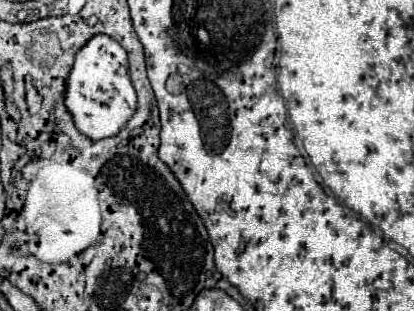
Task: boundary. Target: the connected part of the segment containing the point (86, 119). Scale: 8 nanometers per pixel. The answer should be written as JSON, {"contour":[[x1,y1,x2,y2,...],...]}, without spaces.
{"contour":[[108,35,92,37,76,53,76,61,66,83,66,107,72,113,78,131,94,141,116,135,136,111,136,91,130,83,128,53]]}

